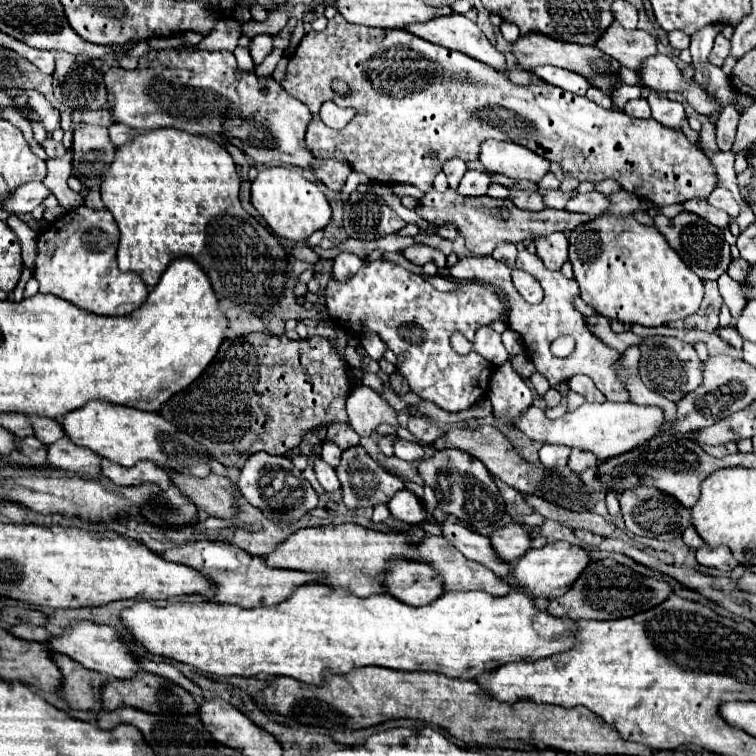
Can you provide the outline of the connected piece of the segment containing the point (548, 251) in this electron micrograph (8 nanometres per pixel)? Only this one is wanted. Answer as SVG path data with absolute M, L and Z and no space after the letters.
M554 232L552 236L540 236L536 242L536 254L548 270L560 270L568 260L568 238L564 232Z

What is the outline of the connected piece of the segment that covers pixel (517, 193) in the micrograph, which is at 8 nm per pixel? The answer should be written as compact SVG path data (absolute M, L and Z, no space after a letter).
M510 190L508 200L512 200L512 204L520 210L542 210L544 208L542 196L538 192L528 194L528 192L522 192L522 190Z

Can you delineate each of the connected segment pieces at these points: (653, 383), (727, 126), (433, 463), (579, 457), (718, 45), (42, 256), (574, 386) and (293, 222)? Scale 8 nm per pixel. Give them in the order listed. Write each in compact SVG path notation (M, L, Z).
M648 336L644 344L640 344L640 378L646 384L646 388L654 390L656 394L664 396L670 402L682 400L686 394L694 392L702 384L702 370L704 364L698 358L694 346L668 336Z
M732 104L727 105L716 122L716 144L724 152L732 150L734 146L734 136L736 136L740 119L739 112L733 106Z
M436 450L432 458L420 460L418 472L424 482L434 488L438 508L458 520L468 522L468 526L472 526L474 530L482 530L490 524L500 524L500 520L506 516L506 504L502 494L498 498L498 486L494 478L486 470L486 466L482 466L482 462L472 458L470 454L462 450Z
M572 450L572 456L568 460L568 466L574 470L574 472L584 472L586 468L594 468L598 464L598 458L592 454L592 452L586 452L586 450Z
M722 34L716 36L714 48L712 48L710 56L708 56L708 62L710 62L712 66L722 66L728 54L730 54L730 40L726 40Z
M86 206L68 210L38 238L38 256L36 256L34 278L40 282L40 292L64 298L64 300L72 302L74 306L78 306L86 312L98 314L98 316L126 316L126 314L134 312L138 306L144 304L144 300L148 296L148 288L138 274L120 272L120 268L116 264L118 238L120 238L120 232L118 232L116 220L108 210L92 210Z
M574 376L574 380L568 386L570 386L570 390L582 394L586 398L586 402L604 402L600 390L592 384L592 380L588 376Z
M280 166L264 168L258 172L258 178L252 182L252 206L276 236L292 242L310 238L316 230L326 228L332 218L330 204L320 188L314 182L308 182L300 172Z

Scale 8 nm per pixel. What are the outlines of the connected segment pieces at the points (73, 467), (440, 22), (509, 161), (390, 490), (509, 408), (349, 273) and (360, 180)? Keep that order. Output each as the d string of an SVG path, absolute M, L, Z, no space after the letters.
M70 440L48 446L48 462L64 472L80 472L82 478L100 478L100 456L88 448L80 448Z
M448 14L448 16L436 16L428 22L418 22L418 24L406 24L402 30L424 38L432 44L450 48L450 50L460 50L488 66L494 68L506 68L504 54L498 52L490 40L482 34L482 30L468 20L462 14Z
M484 140L478 160L488 172L498 172L516 180L540 182L550 168L550 162L532 150L500 140Z
M354 446L352 450L346 450L346 452L342 454L342 460L340 460L340 466L336 468L336 472L338 472L338 478L340 478L340 482L342 482L344 504L346 504L348 508L364 508L364 506L388 504L388 500L390 500L396 492L400 492L400 490L406 488L404 482L402 482L398 476L386 472L378 462L374 462L374 460L366 454L366 450L364 450L362 446Z
M508 360L494 368L488 386L488 398L494 406L494 416L504 424L516 424L520 412L532 406L532 390L514 372Z
M342 252L334 258L334 268L330 272L330 276L334 280L340 280L340 282L346 282L350 280L360 268L362 268L364 260L358 258L356 254L350 254L350 252Z
M352 170L346 184L344 184L344 188L340 192L342 201L347 202L350 194L357 189L359 184L368 183L369 181L369 178L364 173Z

